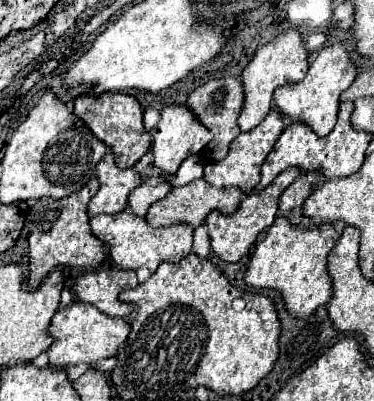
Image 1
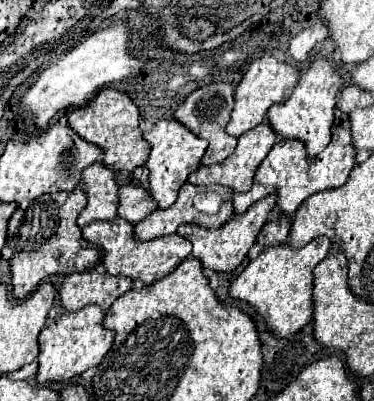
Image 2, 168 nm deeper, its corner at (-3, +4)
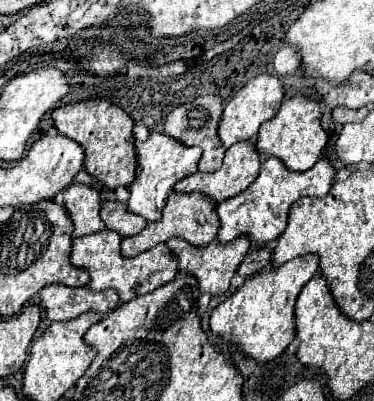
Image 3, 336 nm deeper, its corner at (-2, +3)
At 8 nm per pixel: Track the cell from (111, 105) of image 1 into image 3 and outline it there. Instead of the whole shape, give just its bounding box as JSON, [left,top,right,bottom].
[52,99,138,189]

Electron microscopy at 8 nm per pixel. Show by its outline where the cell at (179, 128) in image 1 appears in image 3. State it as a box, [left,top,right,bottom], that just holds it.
[128,131,202,221]

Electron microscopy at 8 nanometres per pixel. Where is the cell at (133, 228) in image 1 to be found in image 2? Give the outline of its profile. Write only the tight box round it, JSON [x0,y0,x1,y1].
[83,218,191,284]

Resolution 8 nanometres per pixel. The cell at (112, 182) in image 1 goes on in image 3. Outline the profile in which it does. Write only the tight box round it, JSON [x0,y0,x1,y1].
[64,183,104,237]

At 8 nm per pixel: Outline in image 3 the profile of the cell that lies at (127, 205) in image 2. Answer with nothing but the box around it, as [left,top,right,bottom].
[102,201,146,237]

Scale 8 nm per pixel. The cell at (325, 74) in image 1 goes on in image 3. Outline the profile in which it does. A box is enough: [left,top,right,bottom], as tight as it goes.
[256,93,328,171]

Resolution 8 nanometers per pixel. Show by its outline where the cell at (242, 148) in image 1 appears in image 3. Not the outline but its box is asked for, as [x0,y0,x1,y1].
[174,141,260,201]

